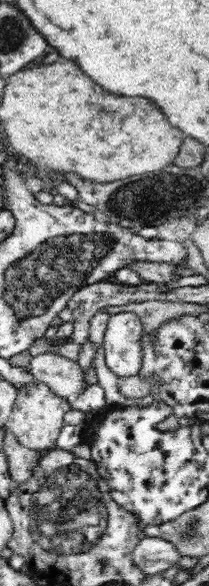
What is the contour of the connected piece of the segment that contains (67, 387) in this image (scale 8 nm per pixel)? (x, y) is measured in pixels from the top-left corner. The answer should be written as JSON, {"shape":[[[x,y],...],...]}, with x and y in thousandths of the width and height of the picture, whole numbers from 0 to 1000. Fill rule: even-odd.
{"shape":[[[201,602],[158,608],[139,631],[182,652],[321,681],[373,676],[416,662],[378,619],[287,604]]]}

